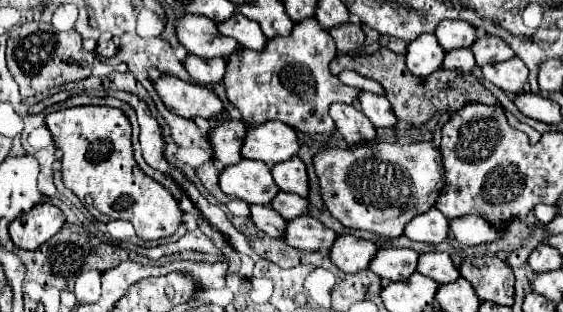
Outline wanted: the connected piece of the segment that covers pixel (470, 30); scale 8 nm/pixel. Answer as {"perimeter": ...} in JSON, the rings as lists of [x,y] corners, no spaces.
{"perimeter":[[[449,19],[439,23],[435,35],[445,51],[453,51],[459,47],[471,47],[477,39],[473,25],[465,21],[449,21]]]}

